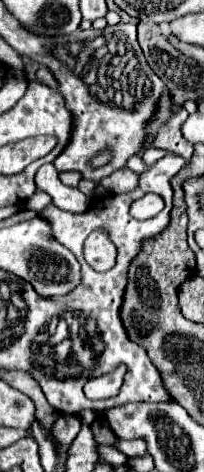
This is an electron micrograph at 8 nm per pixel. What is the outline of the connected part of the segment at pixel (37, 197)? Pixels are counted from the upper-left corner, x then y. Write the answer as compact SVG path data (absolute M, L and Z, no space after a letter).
M37 190L33 196L27 200L27 208L29 210L35 210L35 212L41 212L46 206L52 203L52 199L46 193Z

